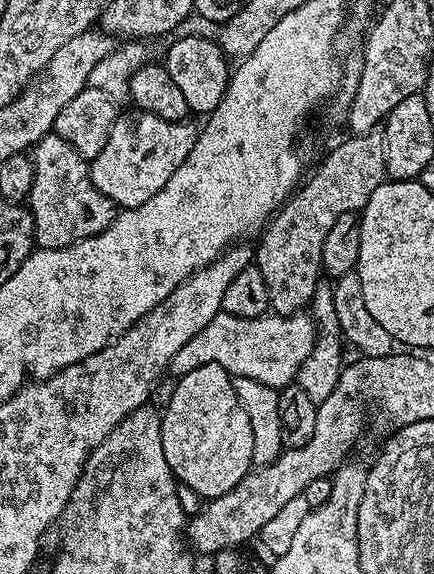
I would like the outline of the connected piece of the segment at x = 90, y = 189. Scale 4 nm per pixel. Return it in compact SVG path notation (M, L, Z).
M56 133L45 136L31 149L33 160L33 184L27 196L27 206L33 214L33 238L41 249L59 249L76 243L78 239L86 239L98 235L111 225L115 214L115 205L89 180L89 163L63 137Z

